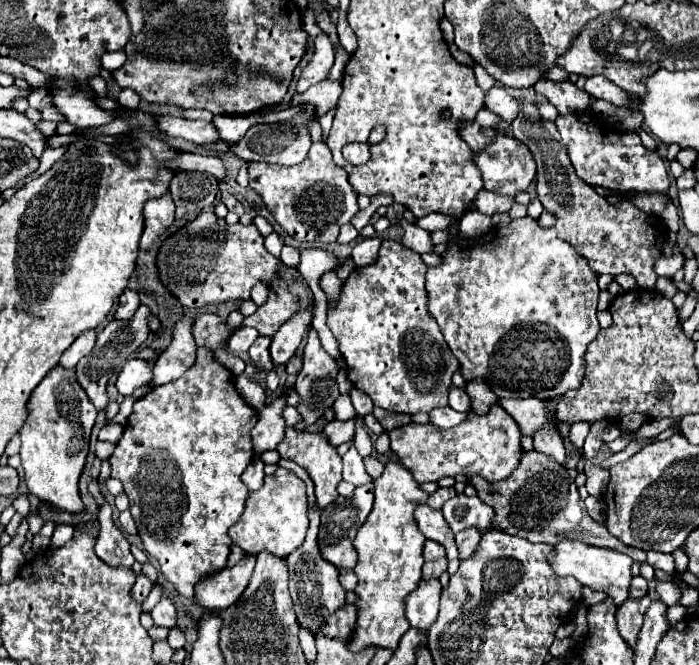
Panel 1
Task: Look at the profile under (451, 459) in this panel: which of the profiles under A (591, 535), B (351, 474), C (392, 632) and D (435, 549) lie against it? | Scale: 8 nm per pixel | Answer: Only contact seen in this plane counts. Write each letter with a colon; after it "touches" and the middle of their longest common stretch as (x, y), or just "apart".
A: touches (500, 479)
B: apart
C: touches (410, 472)
D: apart

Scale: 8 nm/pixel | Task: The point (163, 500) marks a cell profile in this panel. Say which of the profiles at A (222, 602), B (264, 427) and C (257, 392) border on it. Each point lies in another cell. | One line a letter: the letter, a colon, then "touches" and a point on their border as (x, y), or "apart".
A: touches (203, 578)
B: touches (250, 434)
C: touches (242, 397)

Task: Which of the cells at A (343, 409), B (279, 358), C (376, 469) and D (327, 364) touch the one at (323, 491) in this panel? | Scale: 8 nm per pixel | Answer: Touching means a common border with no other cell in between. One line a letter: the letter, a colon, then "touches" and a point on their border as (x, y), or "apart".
A: apart
B: apart
C: apart
D: touches (297, 431)

